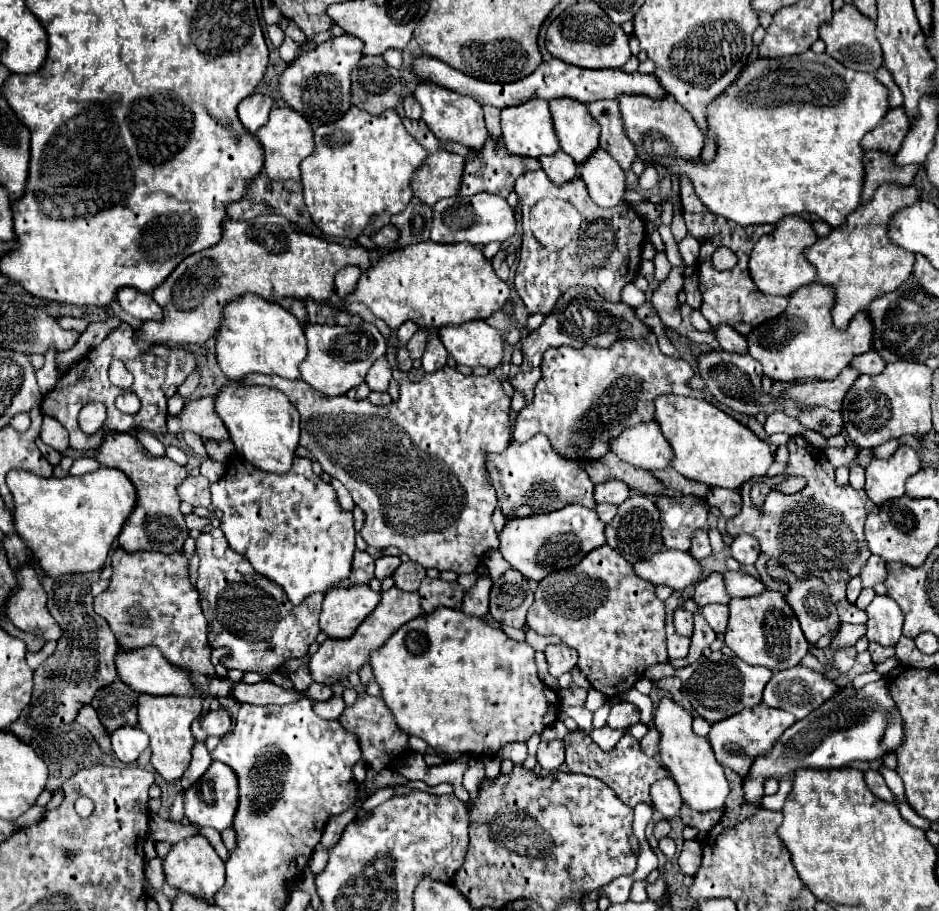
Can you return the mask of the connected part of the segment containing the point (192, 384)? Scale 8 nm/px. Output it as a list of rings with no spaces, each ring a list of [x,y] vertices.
[[[193,372],[179,388],[177,388],[177,394],[179,396],[183,396],[183,398],[189,398],[191,396],[191,392],[197,388],[197,384],[199,384],[199,374],[197,372]]]

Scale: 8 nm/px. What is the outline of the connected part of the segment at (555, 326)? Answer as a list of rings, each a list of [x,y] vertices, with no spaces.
[[[569,288],[561,300],[557,300],[553,312],[545,318],[545,322],[531,332],[525,342],[521,344],[523,350],[523,364],[521,370],[529,372],[541,364],[541,358],[547,348],[557,348],[557,346],[573,346],[573,348],[583,348],[583,346],[601,346],[609,348],[617,340],[627,340],[627,338],[647,338],[653,330],[641,322],[635,314],[635,310],[623,302],[615,304],[611,300],[605,300],[605,318],[601,318],[603,310],[603,300],[595,296],[597,292],[587,290],[587,288]]]

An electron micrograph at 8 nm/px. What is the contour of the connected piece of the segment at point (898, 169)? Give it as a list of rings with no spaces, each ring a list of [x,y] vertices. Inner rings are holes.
[[[865,152],[865,182],[861,192],[861,204],[867,204],[869,198],[873,198],[873,192],[881,184],[901,184],[909,186],[915,178],[915,172],[919,166],[895,166],[891,162],[891,154],[883,152]]]

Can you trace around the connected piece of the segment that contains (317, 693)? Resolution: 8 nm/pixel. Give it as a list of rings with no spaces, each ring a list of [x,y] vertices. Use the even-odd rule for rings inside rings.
[[[313,682],[307,690],[305,690],[305,696],[309,696],[309,698],[313,698],[313,700],[327,700],[327,698],[331,698],[333,696],[333,692],[331,692],[331,688],[327,686],[327,684],[319,684],[319,682]]]

